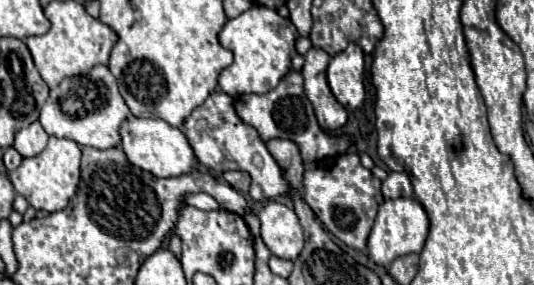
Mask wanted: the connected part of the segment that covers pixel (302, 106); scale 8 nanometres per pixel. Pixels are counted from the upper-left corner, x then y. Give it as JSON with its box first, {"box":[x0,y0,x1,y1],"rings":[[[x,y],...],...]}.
{"box":[234,71,352,163],"rings":[[[288,71],[280,85],[264,95],[240,95],[234,101],[236,107],[236,115],[250,127],[254,127],[260,135],[262,141],[270,141],[274,137],[280,139],[290,139],[298,145],[304,163],[314,163],[320,161],[324,157],[338,157],[344,155],[346,149],[352,145],[352,139],[348,135],[330,135],[326,133],[314,115],[314,109],[308,101],[308,97],[304,95],[304,87],[302,87],[302,75],[298,71]]]}

